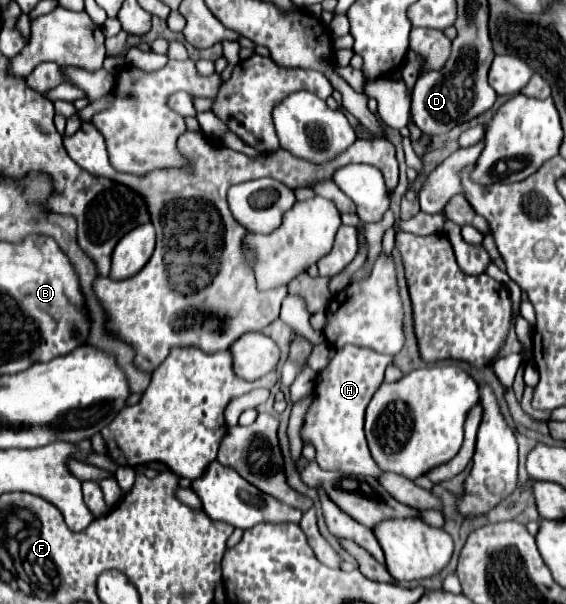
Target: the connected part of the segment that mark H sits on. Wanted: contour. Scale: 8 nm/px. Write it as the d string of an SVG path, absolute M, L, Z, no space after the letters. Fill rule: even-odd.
M344 346L336 348L328 366L316 376L314 398L306 410L300 438L304 444L316 448L316 462L324 470L356 472L378 476L382 470L372 460L364 438L364 410L384 380L384 370L392 362L392 356L372 352L370 348Z

